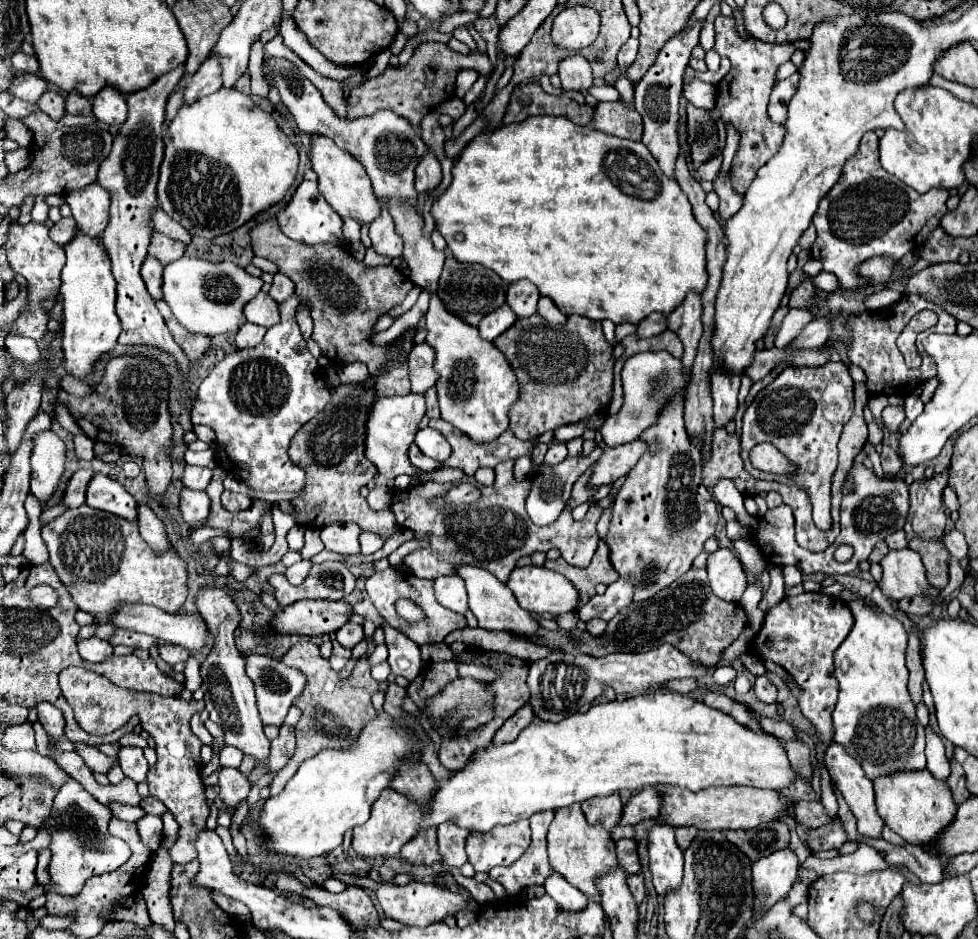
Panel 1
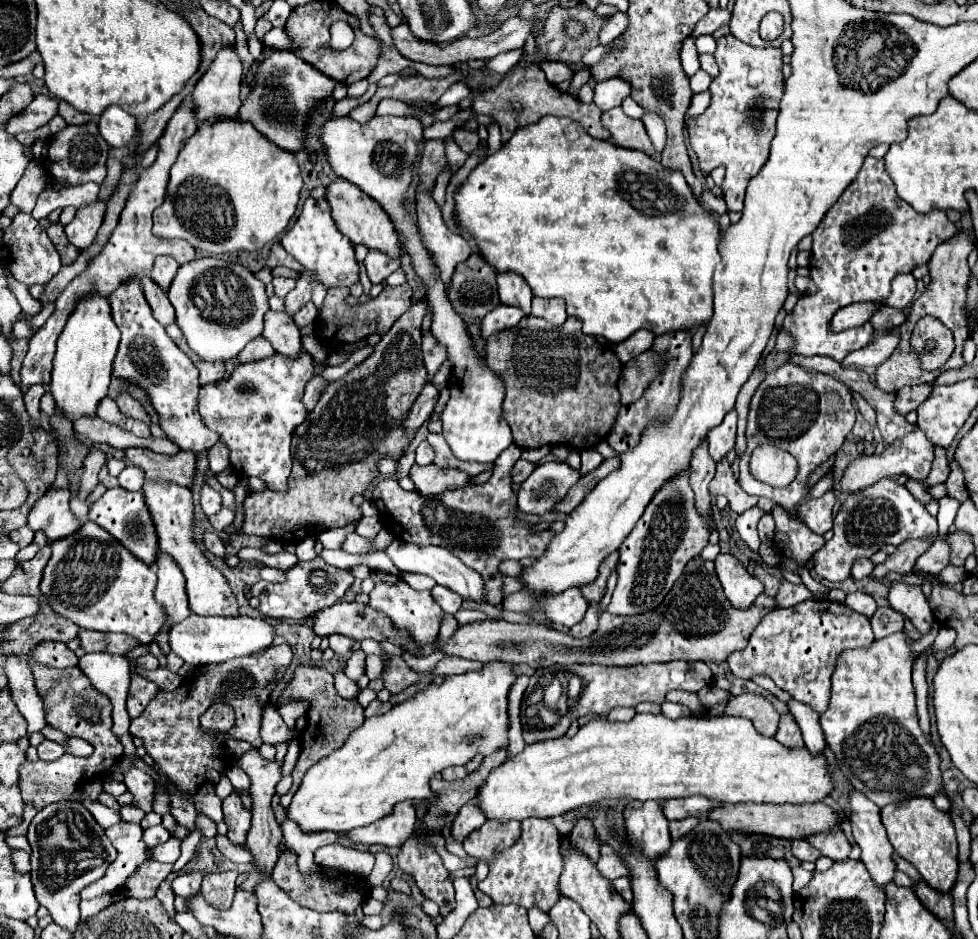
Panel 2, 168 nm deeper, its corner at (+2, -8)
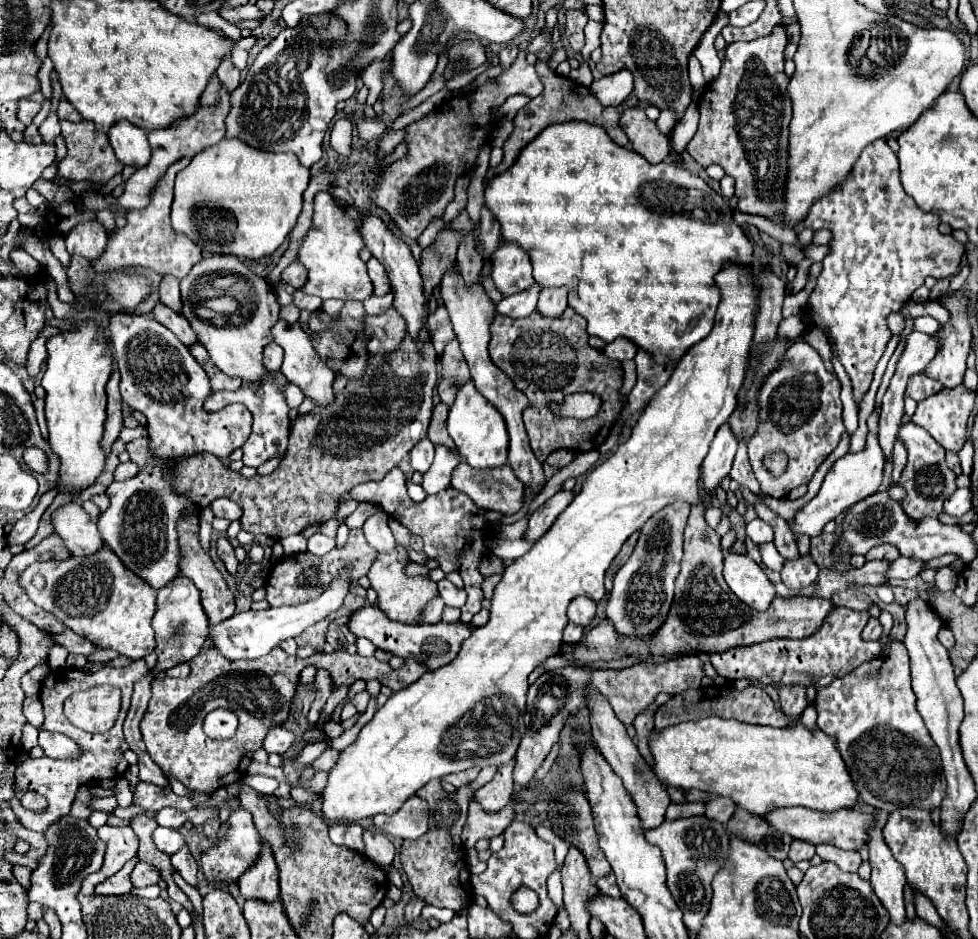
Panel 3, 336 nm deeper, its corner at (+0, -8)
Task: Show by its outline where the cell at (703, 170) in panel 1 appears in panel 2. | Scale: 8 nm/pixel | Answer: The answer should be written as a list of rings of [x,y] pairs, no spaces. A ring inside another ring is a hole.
[[[732,34],[716,40],[718,48],[714,58],[720,66],[718,78],[712,80],[712,100],[704,114],[686,116],[692,150],[698,156],[700,170],[706,174],[706,184],[712,188],[710,170],[726,166],[726,178],[722,182],[724,202],[728,210],[742,212],[744,192],[748,180],[760,172],[770,154],[770,142],[776,134],[778,104],[784,96],[782,78],[782,50],[780,48],[754,48]]]

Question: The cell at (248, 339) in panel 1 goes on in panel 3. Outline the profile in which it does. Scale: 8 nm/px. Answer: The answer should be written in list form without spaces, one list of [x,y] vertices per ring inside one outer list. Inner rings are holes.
[[[270,342],[266,348],[264,348],[264,366],[272,372],[278,372],[280,370],[280,364],[282,364],[282,348],[276,344],[276,342]]]

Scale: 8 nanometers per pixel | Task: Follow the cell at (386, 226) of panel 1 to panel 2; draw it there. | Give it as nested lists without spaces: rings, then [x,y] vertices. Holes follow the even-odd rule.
[[[368,252],[366,260],[366,270],[368,270],[368,278],[372,284],[382,282],[384,278],[388,278],[394,270],[400,268],[400,260],[392,260],[390,256],[384,256],[384,252]]]

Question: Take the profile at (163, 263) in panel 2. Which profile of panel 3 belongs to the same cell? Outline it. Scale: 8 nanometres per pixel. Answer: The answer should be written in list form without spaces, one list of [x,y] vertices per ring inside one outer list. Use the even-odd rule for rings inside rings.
[[[164,276],[162,284],[160,284],[160,302],[164,306],[168,306],[174,312],[182,312],[182,300],[180,300],[180,288],[178,288],[180,280],[174,276]]]

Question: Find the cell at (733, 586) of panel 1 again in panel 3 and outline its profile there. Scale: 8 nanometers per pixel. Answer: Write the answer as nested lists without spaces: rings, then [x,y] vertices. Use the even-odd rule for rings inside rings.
[[[726,554],[724,580],[730,590],[754,610],[764,612],[776,598],[776,590],[766,572],[744,554]]]

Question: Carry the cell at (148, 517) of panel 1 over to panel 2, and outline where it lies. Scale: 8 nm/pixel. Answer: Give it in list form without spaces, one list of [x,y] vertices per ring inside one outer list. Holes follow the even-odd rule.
[[[156,552],[156,560],[152,562],[152,568],[156,570],[158,576],[158,586],[154,592],[154,598],[164,606],[168,620],[164,630],[156,636],[156,642],[160,644],[162,652],[168,654],[168,628],[190,616],[188,608],[188,598],[186,598],[186,580],[184,574],[180,572],[180,566],[172,560],[172,556],[164,556],[162,552]]]

